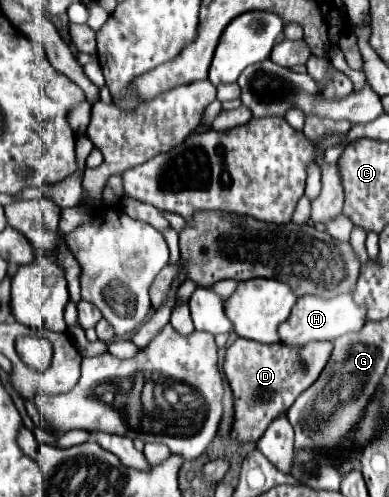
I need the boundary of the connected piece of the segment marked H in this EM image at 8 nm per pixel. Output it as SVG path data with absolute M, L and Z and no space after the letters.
M354 291L336 295L336 297L320 297L320 295L304 295L292 307L292 313L286 325L280 325L282 343L304 345L308 341L334 341L344 333L358 331L366 323L366 305L358 305L354 301Z

